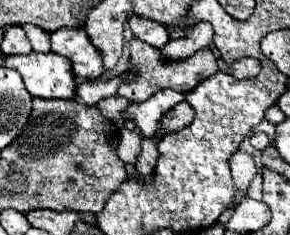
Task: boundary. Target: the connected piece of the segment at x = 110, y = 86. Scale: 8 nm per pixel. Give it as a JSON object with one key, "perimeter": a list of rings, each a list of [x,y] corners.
{"perimeter":[[[124,73],[124,75],[118,75],[118,77],[110,79],[110,81],[78,81],[76,99],[80,99],[86,105],[96,105],[100,99],[114,97],[118,85],[124,83],[124,81],[132,81],[132,77],[134,75]]]}

